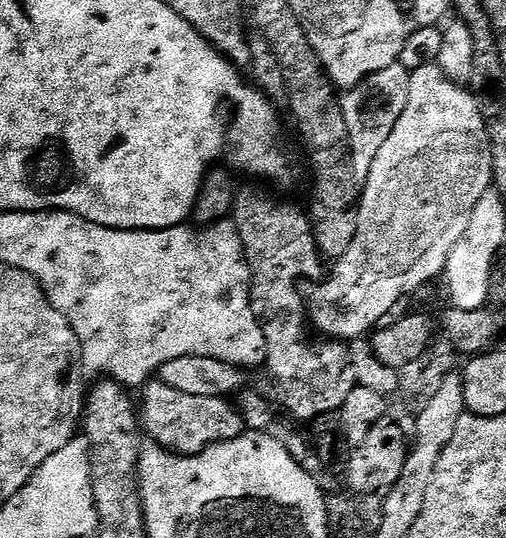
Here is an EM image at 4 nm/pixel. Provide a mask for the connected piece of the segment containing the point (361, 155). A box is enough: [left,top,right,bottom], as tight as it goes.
[340,65,411,183]

